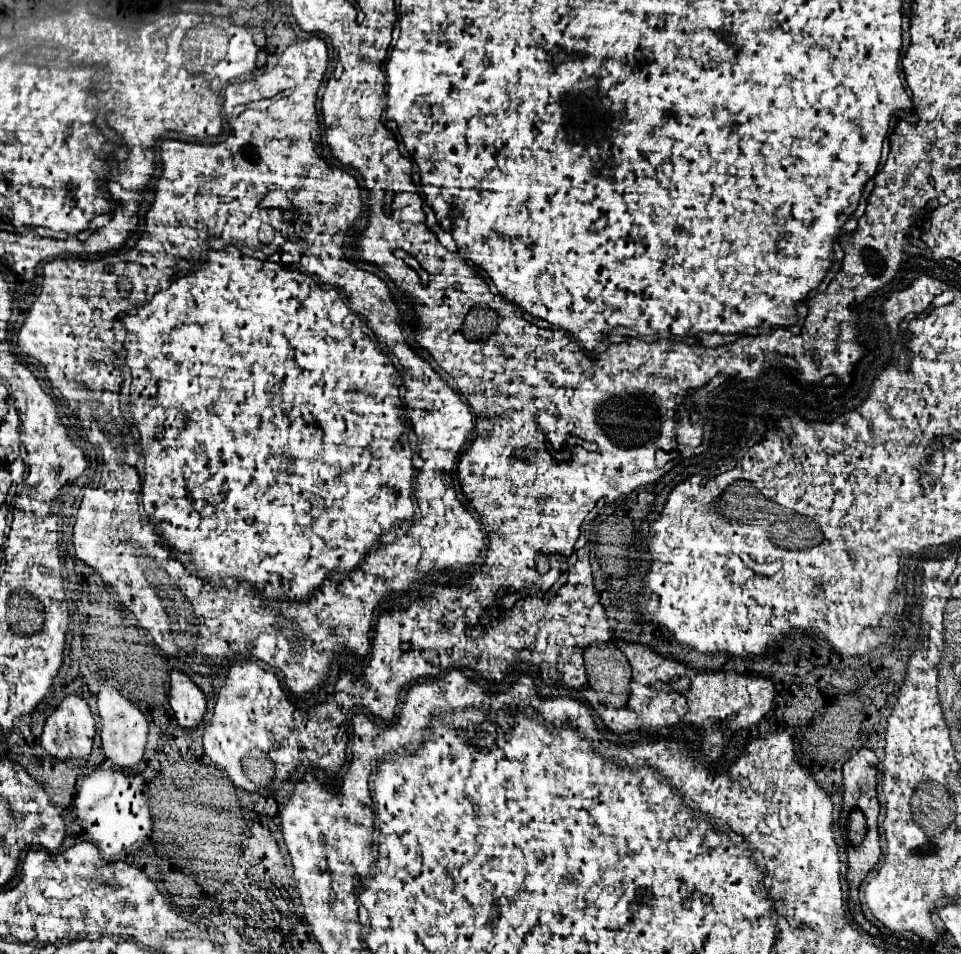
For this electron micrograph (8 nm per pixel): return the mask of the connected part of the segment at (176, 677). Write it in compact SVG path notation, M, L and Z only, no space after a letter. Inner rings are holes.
M174 669L170 673L170 707L182 727L196 727L206 713L204 693L190 681L188 675Z

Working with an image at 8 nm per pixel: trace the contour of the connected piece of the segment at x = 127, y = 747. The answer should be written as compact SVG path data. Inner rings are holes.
M102 685L98 691L98 713L102 721L102 749L106 757L120 767L136 765L144 755L146 735L148 735L148 721L142 715L142 711L134 703L124 699L118 689Z

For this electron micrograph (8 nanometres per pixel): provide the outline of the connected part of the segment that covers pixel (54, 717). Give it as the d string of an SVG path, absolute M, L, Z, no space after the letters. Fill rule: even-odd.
M66 695L54 711L48 715L42 731L42 747L56 759L88 757L92 751L92 741L96 733L96 721L88 703L80 695Z

